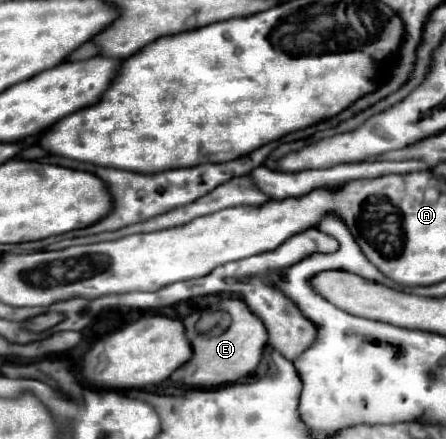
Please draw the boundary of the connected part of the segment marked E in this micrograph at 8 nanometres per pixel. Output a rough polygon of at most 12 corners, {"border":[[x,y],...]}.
{"border":[[239,298],[185,320],[173,382],[215,388],[261,362],[265,324]]}

